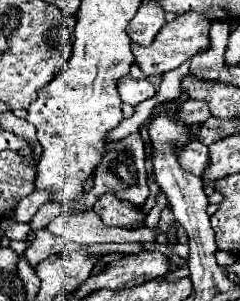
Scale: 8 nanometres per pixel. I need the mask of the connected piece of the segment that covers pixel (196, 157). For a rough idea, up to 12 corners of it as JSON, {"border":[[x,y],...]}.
{"border":[[187,142],[175,152],[183,170],[199,176],[207,168],[207,146]]}

